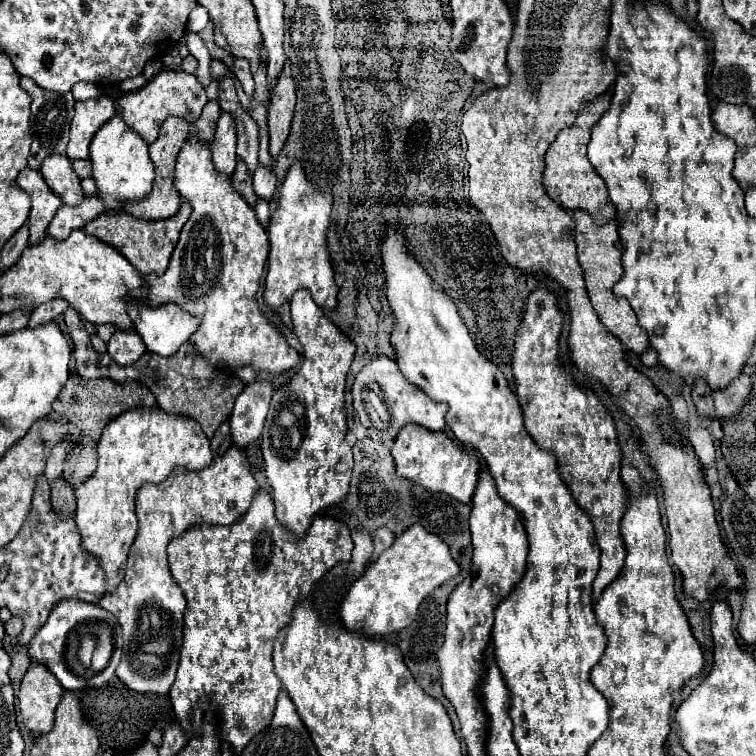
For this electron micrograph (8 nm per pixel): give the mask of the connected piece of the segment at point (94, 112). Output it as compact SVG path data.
M98 96L84 102L76 102L76 114L70 124L68 158L88 158L88 146L94 134L116 114L116 104L110 96Z

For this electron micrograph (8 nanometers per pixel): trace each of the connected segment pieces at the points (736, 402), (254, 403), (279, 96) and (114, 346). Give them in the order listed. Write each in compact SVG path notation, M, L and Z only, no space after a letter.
M740 374L728 388L710 390L704 380L696 380L692 388L692 400L700 416L710 420L728 420L736 416L748 402L752 390L752 380L748 374Z
M252 382L240 392L230 414L230 436L236 448L246 448L260 438L270 398L272 384L268 382Z
M290 62L284 64L284 70L280 74L278 84L274 86L270 94L270 106L268 106L268 128L270 128L270 156L276 158L290 134L290 122L292 112L296 106L296 94L294 94L294 80L290 72Z
M116 330L108 342L108 354L120 364L120 366L130 366L134 364L142 354L146 352L144 342L138 338L134 330L122 332Z

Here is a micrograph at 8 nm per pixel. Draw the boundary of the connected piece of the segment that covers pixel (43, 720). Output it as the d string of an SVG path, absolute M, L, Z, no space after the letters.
M32 662L18 692L22 722L32 734L40 736L52 730L54 710L60 704L62 694L64 688L60 686L60 682L56 682L56 676L48 672L46 666Z

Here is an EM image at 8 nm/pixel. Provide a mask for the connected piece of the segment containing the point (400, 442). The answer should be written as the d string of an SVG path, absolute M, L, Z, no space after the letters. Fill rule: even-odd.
M408 424L404 426L404 430L400 430L400 434L394 440L392 458L396 464L396 474L400 474L402 478L408 478L410 482L416 482L424 490L448 494L464 504L472 500L476 482L478 482L478 472L480 472L478 454L476 450L458 446L444 432L430 432L430 430L424 430L422 426Z

